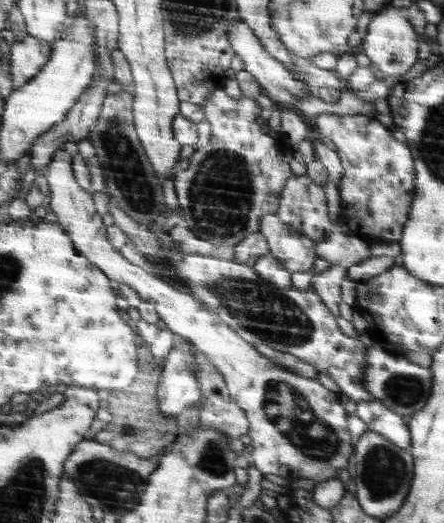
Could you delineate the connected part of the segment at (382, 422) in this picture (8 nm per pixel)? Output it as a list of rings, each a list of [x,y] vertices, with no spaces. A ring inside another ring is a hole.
[[[378,399],[357,402],[356,407],[356,415],[368,425],[368,430],[386,437],[386,439],[391,440],[391,443],[394,443],[398,448],[409,449],[412,446],[410,425],[404,422],[399,413],[392,411],[391,408]]]

